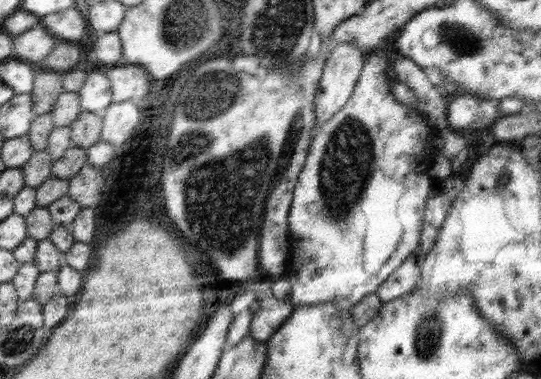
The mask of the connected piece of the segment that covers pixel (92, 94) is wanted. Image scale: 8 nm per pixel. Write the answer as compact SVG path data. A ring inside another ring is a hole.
M87 70L86 80L77 93L82 110L102 115L112 104L112 89L106 72Z

